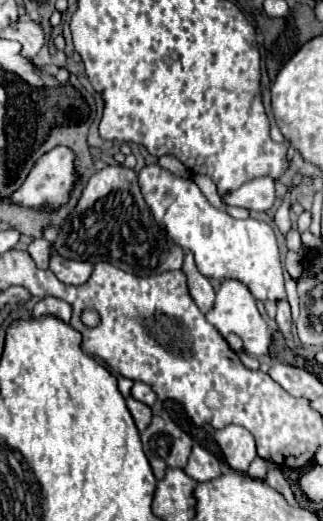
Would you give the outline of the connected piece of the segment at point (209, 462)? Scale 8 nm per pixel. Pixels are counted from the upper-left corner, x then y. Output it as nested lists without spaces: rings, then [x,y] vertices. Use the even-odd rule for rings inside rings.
[[[193,444],[189,462],[183,470],[185,470],[187,476],[191,476],[197,482],[207,482],[207,480],[221,476],[219,460],[213,454],[209,454],[207,450],[203,450],[199,444]]]

